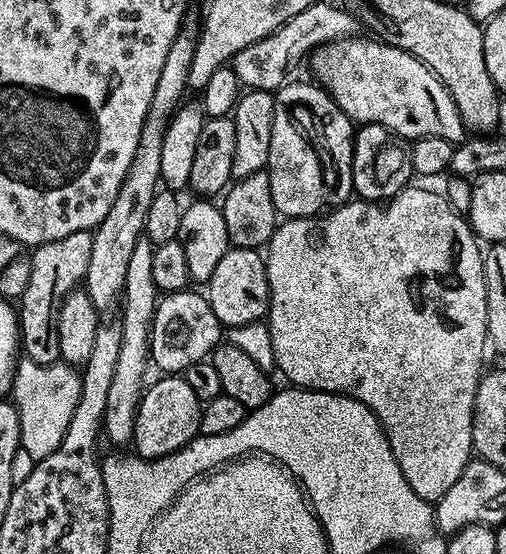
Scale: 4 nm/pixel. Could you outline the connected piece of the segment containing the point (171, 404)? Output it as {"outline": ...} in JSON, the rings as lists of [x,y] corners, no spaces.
{"outline":[[[163,374],[158,377],[160,380],[146,385],[143,397],[139,403],[137,410],[137,418],[135,419],[135,439],[133,448],[138,455],[143,456],[147,460],[156,460],[167,454],[173,454],[177,450],[181,450],[181,446],[185,446],[193,437],[199,435],[199,419],[203,413],[201,401],[197,398],[197,394],[193,394],[189,382],[183,380],[179,374]]]}

